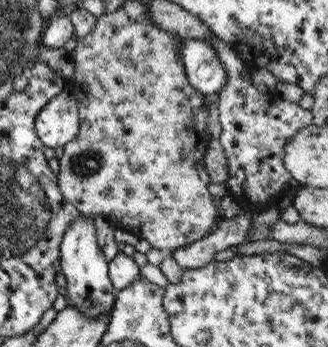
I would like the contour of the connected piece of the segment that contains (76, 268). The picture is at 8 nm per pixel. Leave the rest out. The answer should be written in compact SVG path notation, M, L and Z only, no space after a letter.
M80 215L69 224L59 244L60 271L67 284L65 290L69 296L68 305L77 308L85 318L97 318L112 309L116 290L109 280L105 256L96 243L95 227L92 218Z

